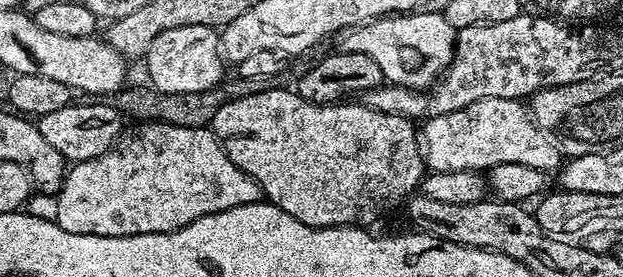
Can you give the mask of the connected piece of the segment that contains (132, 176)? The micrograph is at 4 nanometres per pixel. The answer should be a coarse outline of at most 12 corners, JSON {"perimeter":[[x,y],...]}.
{"perimeter":[[150,122],[68,167],[69,234],[161,234],[260,203],[210,127]]}

